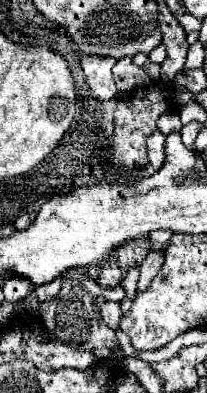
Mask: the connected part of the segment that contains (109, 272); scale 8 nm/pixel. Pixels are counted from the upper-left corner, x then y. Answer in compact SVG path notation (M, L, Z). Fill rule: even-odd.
M107 258L107 260L101 260L99 262L99 278L97 278L97 284L101 288L121 286L121 280L123 280L123 270L119 268L119 264L117 264L115 258Z

